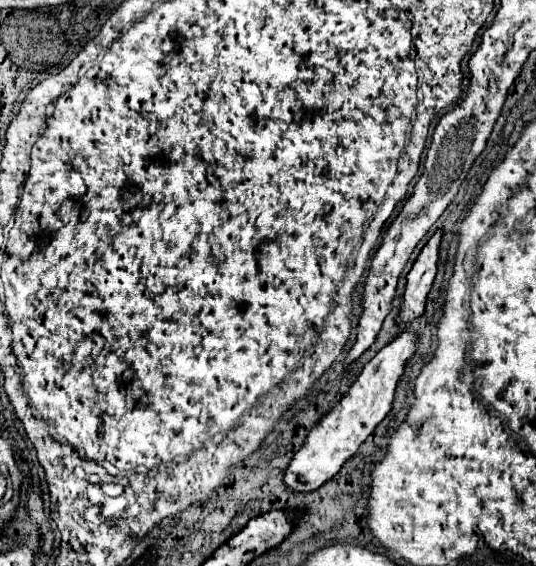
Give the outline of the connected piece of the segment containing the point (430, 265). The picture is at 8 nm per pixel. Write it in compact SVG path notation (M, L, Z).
M436 230L436 234L422 248L418 262L414 262L412 270L408 272L408 282L406 282L406 290L404 290L404 304L402 304L402 312L398 316L400 324L412 322L414 318L422 316L426 310L428 292L430 292L432 282L438 272L442 236L444 236L444 232Z

